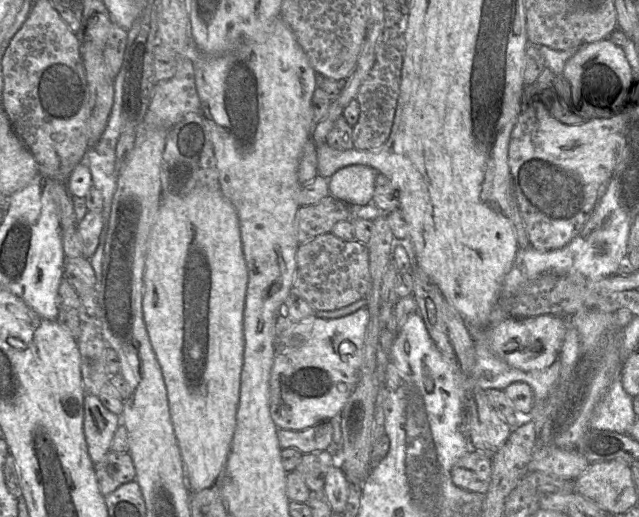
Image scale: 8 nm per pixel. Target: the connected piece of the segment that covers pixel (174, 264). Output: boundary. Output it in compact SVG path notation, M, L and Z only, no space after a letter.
M197 187L183 197L170 198L168 200L162 200L161 192L160 209L148 241L143 279L143 318L167 390L171 420L182 457L187 486L190 493L200 492L211 488L215 484L228 461L236 428L240 378L244 354L243 314L248 273L242 250L242 240L237 212L230 201L222 194L220 189L213 190L207 187Z

